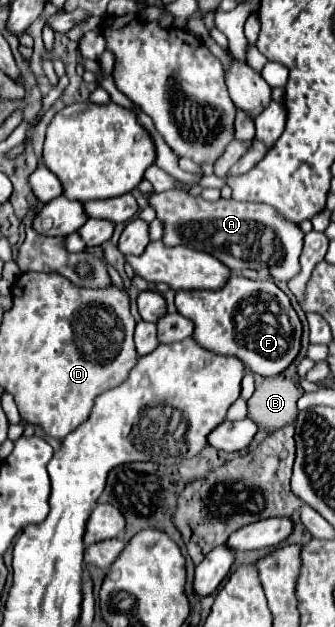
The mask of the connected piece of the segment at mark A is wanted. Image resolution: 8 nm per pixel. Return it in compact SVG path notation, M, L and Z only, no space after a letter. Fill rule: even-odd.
M173 189L173 191L163 191L163 193L151 193L149 197L151 207L155 207L157 211L157 219L165 223L165 235L163 235L163 243L169 247L175 245L185 245L197 251L205 251L209 255L213 255L215 259L219 259L223 265L227 265L231 269L231 273L241 273L243 269L255 269L255 271L263 271L267 269L269 275L277 281L289 281L299 273L299 255L303 249L303 233L295 223L287 223L285 219L281 219L273 207L269 205L259 205L259 203L241 203L241 201L225 201L219 199L215 203L205 201L201 197L191 197L189 193L181 191L181 189ZM231 247L241 247L237 253L231 251Z

